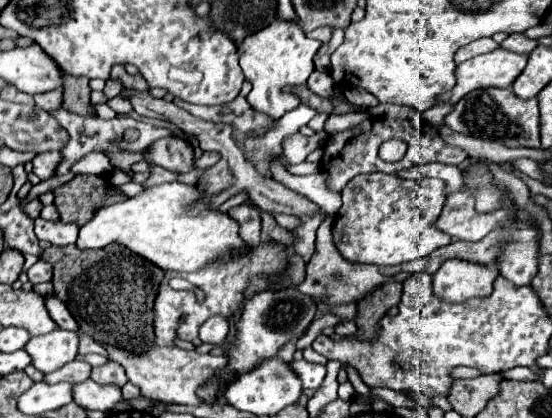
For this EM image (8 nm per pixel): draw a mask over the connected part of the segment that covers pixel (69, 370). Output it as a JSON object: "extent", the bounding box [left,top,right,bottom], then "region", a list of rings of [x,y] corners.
{"extent":[43,360,91,384],"region":[[[73,360],[69,364],[65,364],[63,368],[59,368],[57,372],[45,374],[43,382],[47,382],[47,384],[55,384],[55,382],[79,384],[79,382],[85,382],[89,378],[89,372],[91,372],[89,364],[85,364],[83,360]]]}

